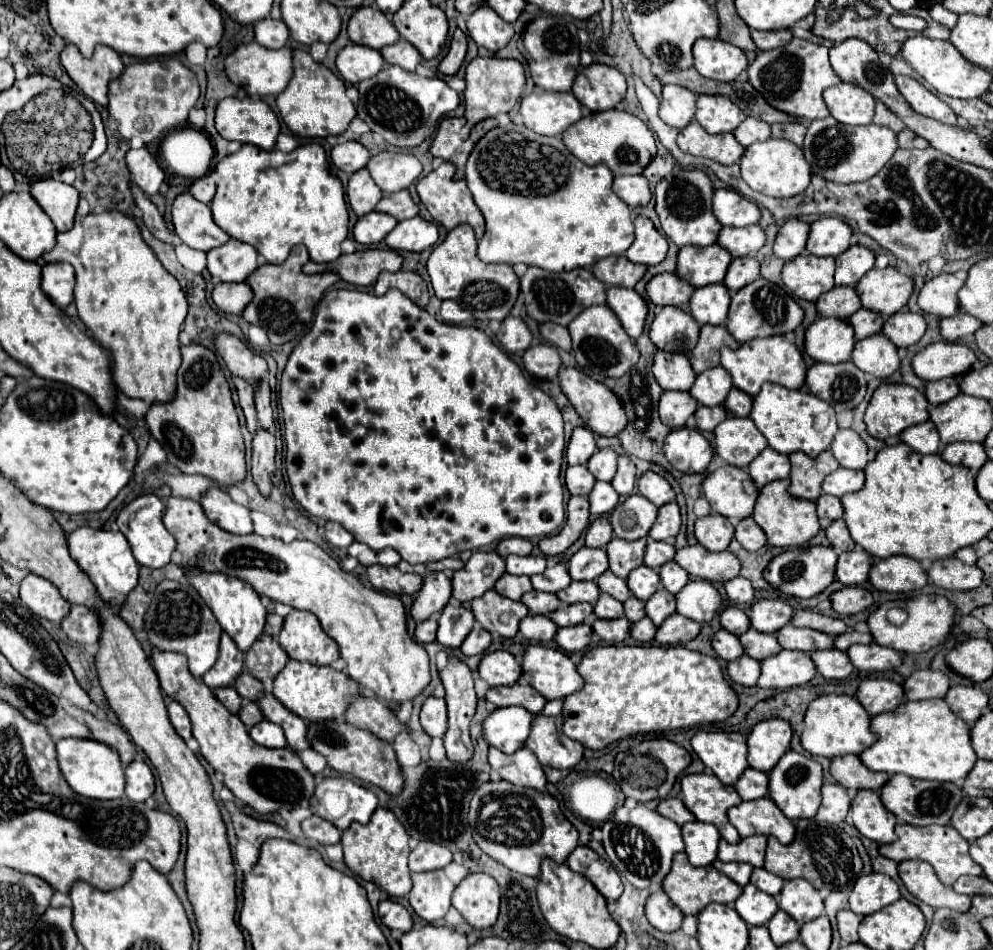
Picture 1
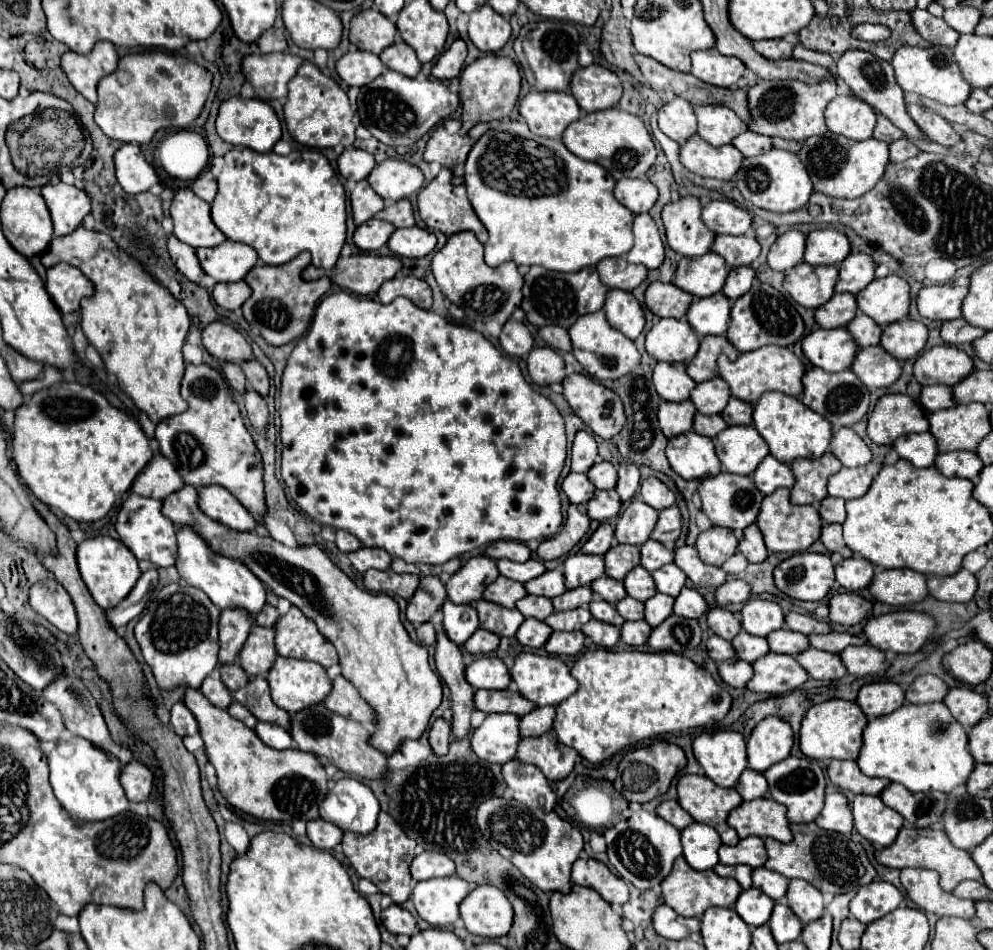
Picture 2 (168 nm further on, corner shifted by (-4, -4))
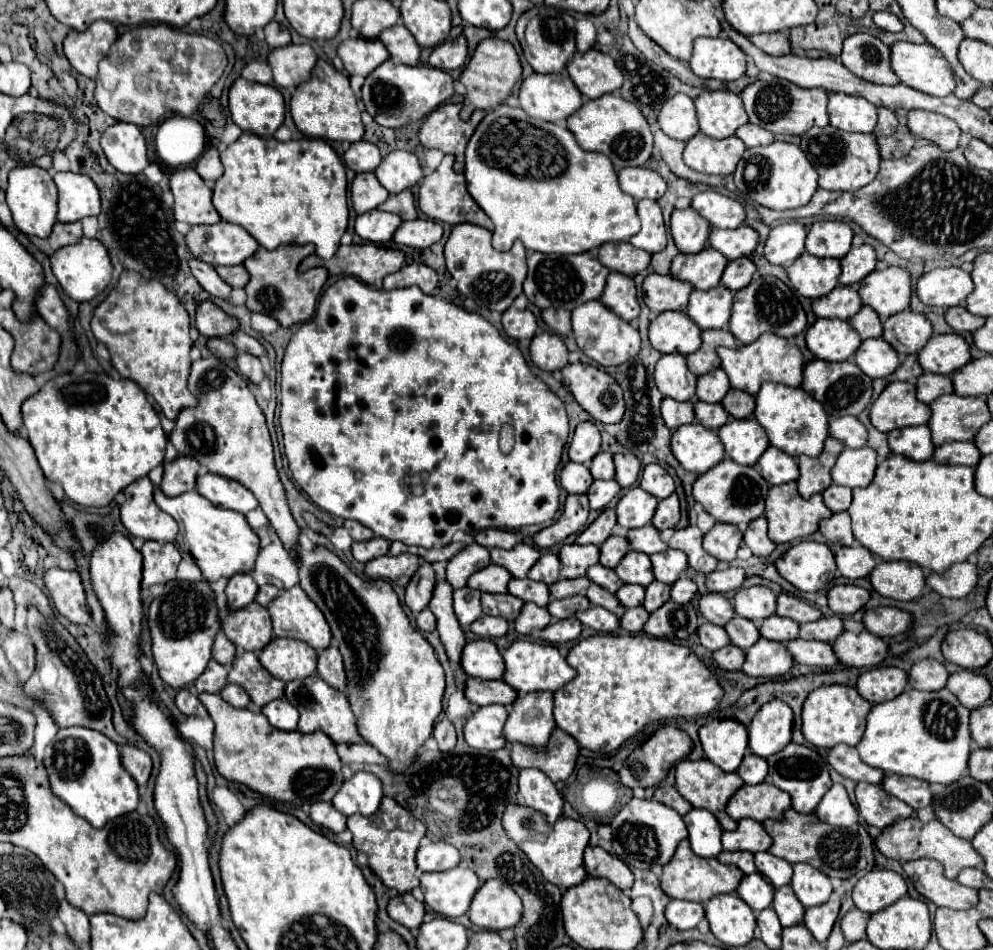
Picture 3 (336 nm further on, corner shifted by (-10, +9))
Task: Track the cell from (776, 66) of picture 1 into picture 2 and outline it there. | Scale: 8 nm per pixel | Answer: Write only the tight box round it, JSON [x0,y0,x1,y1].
[748,79,836,141]

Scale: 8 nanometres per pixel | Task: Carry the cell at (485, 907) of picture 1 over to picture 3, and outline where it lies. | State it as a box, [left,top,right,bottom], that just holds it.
[468,880,522,932]

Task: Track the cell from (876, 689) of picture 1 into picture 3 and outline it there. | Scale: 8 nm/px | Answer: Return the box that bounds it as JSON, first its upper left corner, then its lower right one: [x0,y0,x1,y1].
[856,666,908,704]

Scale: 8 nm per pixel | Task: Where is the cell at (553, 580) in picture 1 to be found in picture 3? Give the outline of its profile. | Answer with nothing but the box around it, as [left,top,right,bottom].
[528,554,560,584]

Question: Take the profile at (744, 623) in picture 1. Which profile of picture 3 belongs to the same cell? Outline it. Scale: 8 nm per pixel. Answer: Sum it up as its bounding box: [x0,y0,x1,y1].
[698,594,734,626]

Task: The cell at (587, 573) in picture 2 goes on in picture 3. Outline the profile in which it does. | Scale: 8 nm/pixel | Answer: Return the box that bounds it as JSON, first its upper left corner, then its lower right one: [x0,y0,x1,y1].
[558,544,600,578]

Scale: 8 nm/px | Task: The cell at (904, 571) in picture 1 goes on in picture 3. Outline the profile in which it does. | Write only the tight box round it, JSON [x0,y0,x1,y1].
[868,562,926,602]

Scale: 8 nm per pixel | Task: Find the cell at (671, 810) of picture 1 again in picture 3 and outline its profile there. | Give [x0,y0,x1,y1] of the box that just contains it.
[654,786,692,816]

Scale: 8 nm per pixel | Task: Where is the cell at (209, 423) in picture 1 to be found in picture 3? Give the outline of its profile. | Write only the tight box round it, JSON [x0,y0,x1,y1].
[170,356,300,564]

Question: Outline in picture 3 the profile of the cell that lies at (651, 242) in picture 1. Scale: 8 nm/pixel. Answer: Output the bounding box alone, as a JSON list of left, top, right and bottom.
[630,200,666,254]

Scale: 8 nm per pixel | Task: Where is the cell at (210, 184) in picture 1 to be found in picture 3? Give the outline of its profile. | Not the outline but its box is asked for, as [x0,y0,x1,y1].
[196,148,222,184]

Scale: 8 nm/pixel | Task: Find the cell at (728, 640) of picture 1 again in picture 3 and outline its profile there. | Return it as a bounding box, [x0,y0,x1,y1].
[698,622,730,652]

